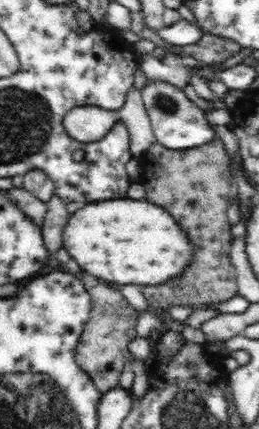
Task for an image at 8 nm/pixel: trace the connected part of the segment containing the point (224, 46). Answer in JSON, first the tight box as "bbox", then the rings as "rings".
{"bbox":[181,32,241,65],"rings":[[[202,32],[197,43],[181,46],[181,55],[193,56],[200,64],[212,65],[224,62],[231,56],[240,57],[241,46],[220,35]]]}

